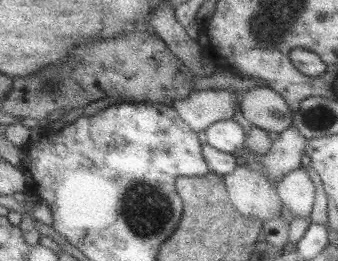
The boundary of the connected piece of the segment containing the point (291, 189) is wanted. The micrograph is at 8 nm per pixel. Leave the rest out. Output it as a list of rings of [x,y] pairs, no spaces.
[[[297,168],[285,174],[275,185],[284,205],[294,216],[303,216],[311,224],[309,214],[315,205],[315,183],[305,168]]]

